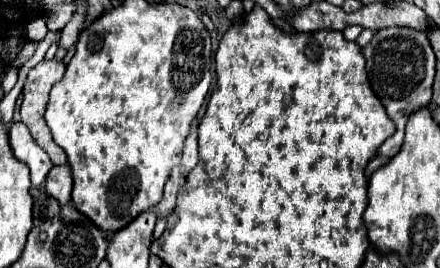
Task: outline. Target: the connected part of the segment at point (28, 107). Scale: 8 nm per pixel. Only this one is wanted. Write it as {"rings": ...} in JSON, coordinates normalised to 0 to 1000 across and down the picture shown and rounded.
{"rings":[[[98,220],[93,235],[84,235],[61,280],[52,325],[52,392],[48,392],[48,451],[66,474],[84,541],[93,541],[111,571],[120,616],[152,608],[152,578],[120,526],[98,429],[111,377],[111,340],[130,310],[130,295],[143,287],[143,272],[148,272],[148,235],[134,220]]]}

